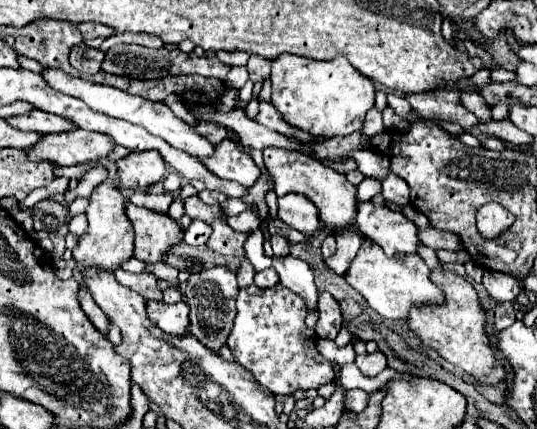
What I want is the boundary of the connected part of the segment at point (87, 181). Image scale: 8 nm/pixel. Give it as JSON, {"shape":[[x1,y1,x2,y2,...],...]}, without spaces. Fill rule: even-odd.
{"shape":[[98,163,84,175,75,189,68,190,64,193,65,200,71,204,78,196,88,198,95,187,103,182,107,176,107,169,101,163]]}

